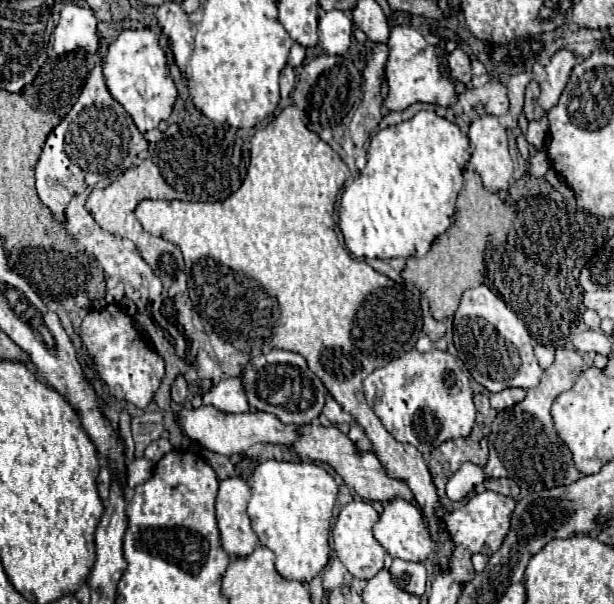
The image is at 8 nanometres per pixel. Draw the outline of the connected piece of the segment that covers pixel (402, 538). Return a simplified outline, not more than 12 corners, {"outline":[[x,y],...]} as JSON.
{"outline":[[393,498],[373,526],[391,558],[435,550],[421,508]]}

